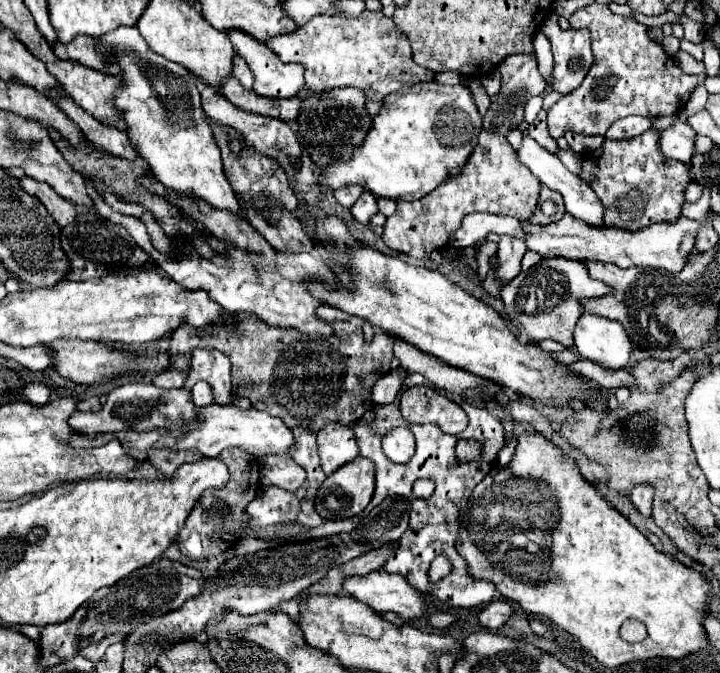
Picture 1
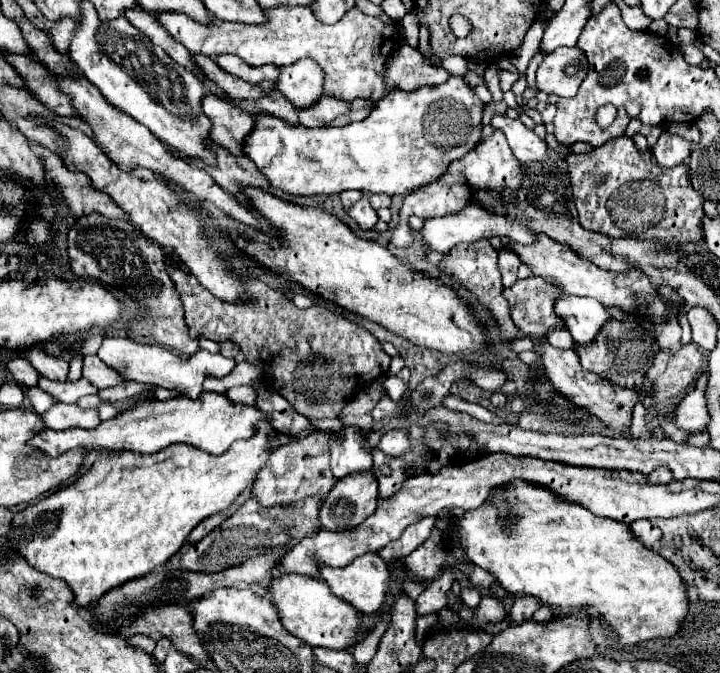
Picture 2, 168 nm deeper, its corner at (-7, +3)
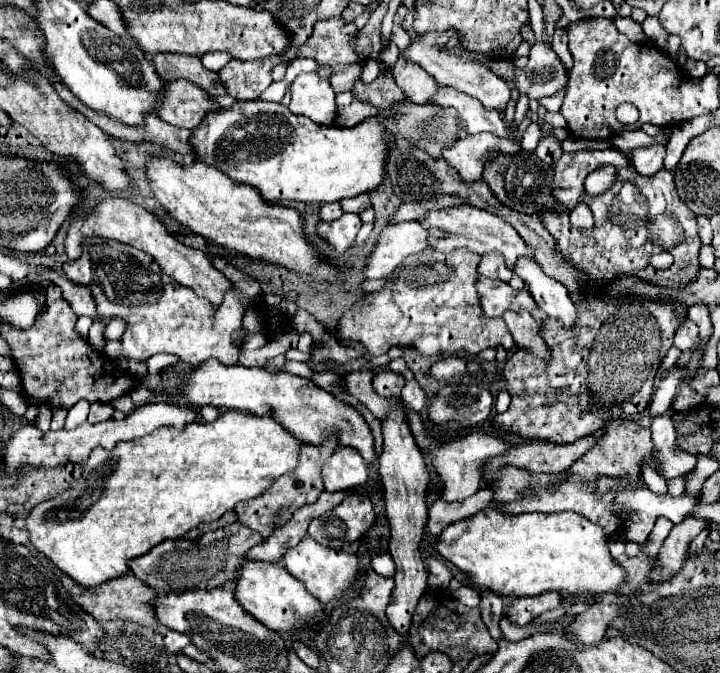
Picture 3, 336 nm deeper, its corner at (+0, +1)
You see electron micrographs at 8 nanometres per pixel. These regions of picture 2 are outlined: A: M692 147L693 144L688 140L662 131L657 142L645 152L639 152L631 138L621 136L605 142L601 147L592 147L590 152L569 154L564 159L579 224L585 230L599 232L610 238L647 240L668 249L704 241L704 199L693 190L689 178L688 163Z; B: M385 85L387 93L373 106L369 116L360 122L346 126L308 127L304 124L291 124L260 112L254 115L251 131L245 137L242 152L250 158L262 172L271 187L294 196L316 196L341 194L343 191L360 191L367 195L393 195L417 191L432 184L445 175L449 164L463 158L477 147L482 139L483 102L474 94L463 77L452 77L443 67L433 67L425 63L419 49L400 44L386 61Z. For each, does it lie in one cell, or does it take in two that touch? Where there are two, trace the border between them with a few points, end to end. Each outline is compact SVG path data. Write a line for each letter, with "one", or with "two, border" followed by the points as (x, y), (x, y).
A: two, border (650, 149), (649, 151), (653, 158), (662, 167), (670, 168), (680, 163), (687, 165)
B: two, border (451, 77), (444, 82), (435, 85), (421, 85), (410, 91), (397, 88), (389, 89)

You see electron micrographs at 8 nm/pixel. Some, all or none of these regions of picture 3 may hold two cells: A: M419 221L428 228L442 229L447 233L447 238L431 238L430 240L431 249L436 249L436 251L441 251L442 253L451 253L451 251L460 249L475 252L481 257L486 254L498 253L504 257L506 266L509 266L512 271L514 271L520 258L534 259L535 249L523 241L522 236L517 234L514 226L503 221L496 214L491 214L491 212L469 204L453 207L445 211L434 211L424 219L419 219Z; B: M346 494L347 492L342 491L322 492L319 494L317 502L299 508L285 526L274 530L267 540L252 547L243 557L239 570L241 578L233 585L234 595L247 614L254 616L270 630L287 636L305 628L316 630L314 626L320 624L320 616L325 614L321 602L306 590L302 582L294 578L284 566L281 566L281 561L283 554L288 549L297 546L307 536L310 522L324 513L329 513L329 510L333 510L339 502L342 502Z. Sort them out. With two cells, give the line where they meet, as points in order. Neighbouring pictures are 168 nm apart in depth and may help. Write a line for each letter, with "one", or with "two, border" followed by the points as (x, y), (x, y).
A: one
B: two, border (243, 561), (259, 560), (280, 563)

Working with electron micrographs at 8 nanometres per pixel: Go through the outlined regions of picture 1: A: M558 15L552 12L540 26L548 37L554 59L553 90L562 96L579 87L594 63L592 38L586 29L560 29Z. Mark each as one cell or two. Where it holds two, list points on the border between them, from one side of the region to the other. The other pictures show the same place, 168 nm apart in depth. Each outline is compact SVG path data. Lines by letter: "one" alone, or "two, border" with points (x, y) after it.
A: one

